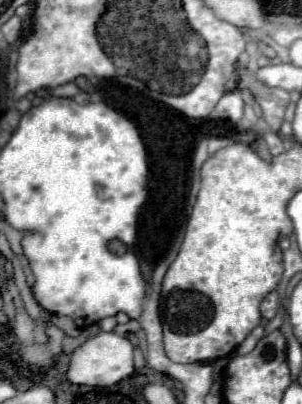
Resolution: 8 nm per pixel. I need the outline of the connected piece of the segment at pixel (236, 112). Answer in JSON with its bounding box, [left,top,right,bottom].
[216,90,244,122]

